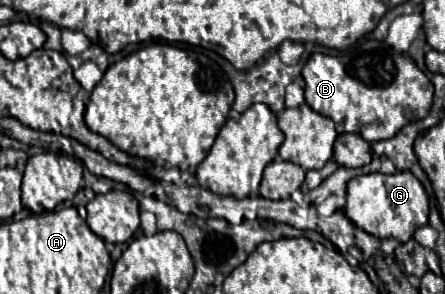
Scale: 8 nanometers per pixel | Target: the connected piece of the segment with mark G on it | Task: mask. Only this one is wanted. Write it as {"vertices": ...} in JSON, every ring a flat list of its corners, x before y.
{"vertices":[[397,171,393,175,367,173,353,177,347,183,347,219,377,239,393,237,401,243,409,241,413,237,413,231,428,223,429,211,427,193,417,177,409,171]]}

